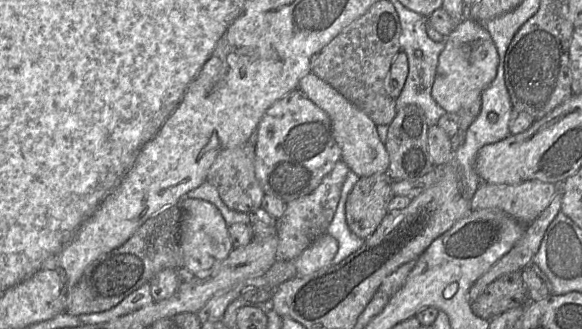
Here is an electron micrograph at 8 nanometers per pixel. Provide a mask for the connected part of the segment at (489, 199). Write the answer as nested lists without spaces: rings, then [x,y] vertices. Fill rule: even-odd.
[[[539,180],[518,184],[491,184],[480,181],[470,200],[470,208],[498,210],[527,225],[548,207],[557,189],[557,184]]]

